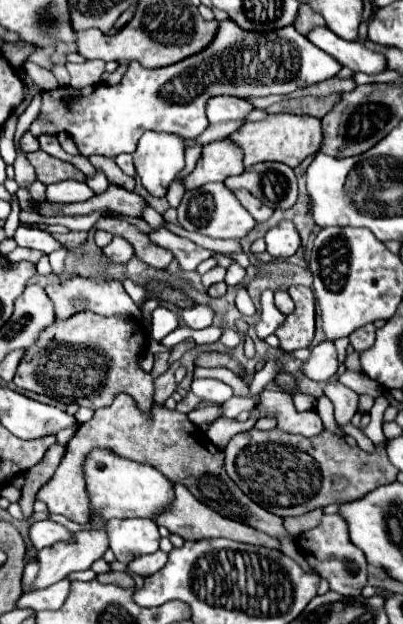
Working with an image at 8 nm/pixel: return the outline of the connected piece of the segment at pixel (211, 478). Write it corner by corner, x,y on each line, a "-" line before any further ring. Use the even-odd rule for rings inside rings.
117,394
111,406
95,410
93,418
77,428
75,436
67,444
67,452
57,472
37,492
37,500
45,502
49,506
49,512
63,514
77,524
85,524
89,520
91,506
83,466
93,448
105,448
121,458
149,464
157,468
163,476
167,476
173,484
183,484
197,500
201,500
205,506
213,508
221,516
247,524
273,538
285,536
295,542
295,536
285,530
281,516
263,510
249,496
245,496
237,488
237,484
233,484
233,480
223,470
223,452
205,436
199,426
191,424
183,412
171,412
157,402
151,404
149,412
141,412
137,402
129,394

